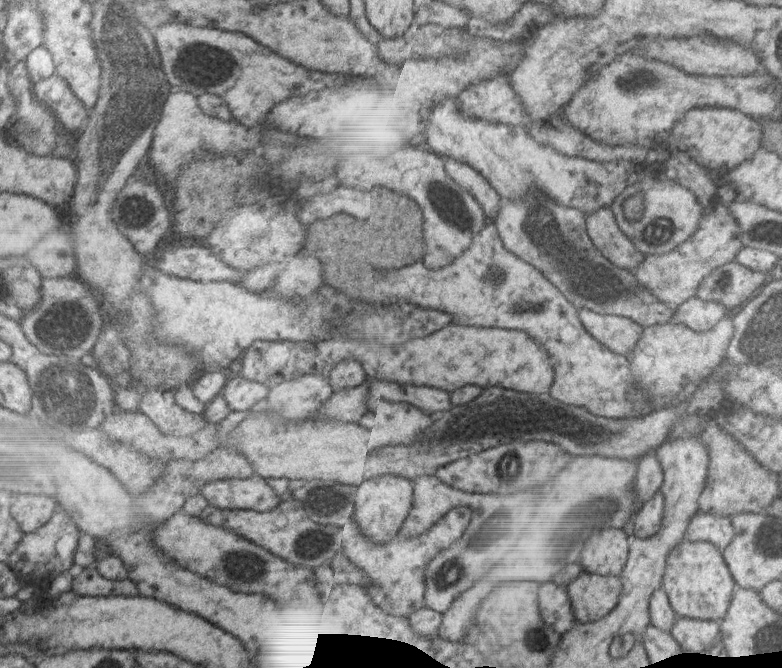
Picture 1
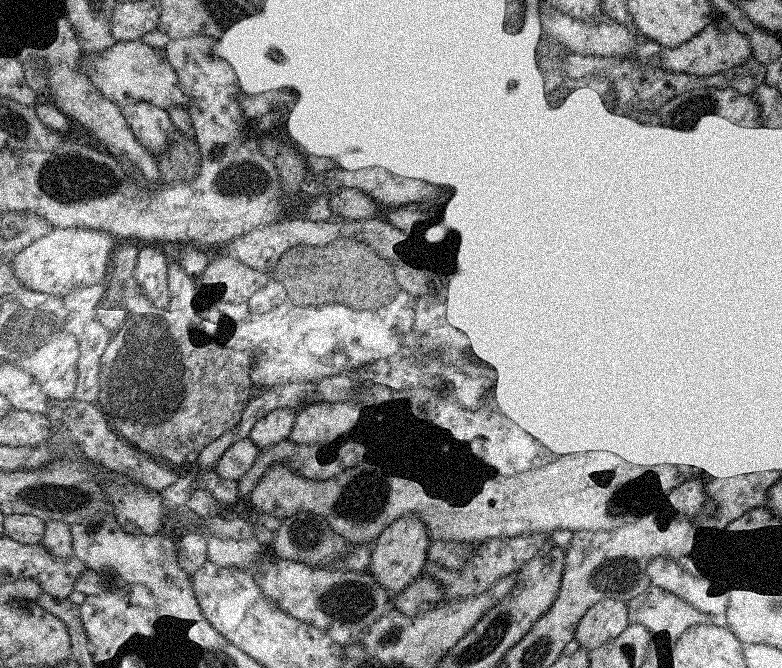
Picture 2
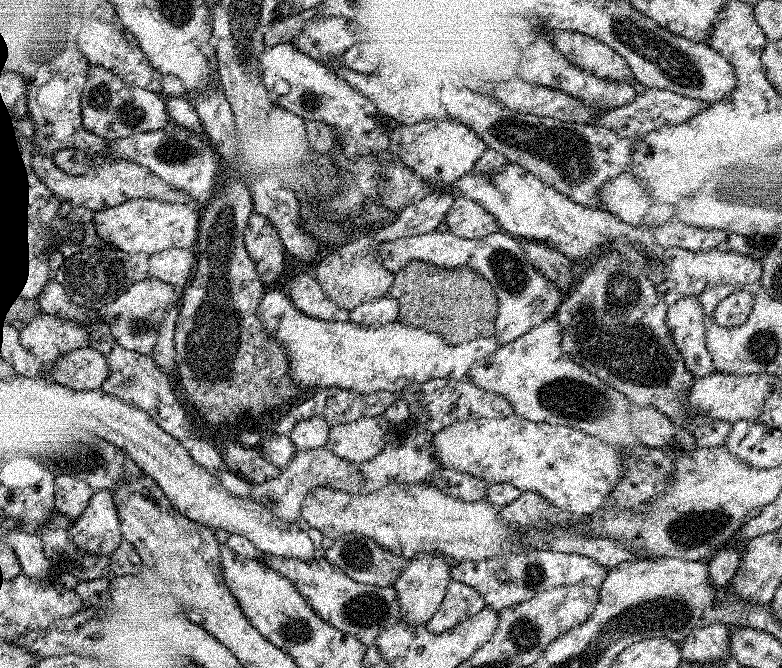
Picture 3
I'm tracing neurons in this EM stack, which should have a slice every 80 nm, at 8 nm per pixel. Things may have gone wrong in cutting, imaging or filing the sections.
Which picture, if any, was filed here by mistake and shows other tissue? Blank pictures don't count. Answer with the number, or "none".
none

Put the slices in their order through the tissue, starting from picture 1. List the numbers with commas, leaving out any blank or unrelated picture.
1, 3, 2

